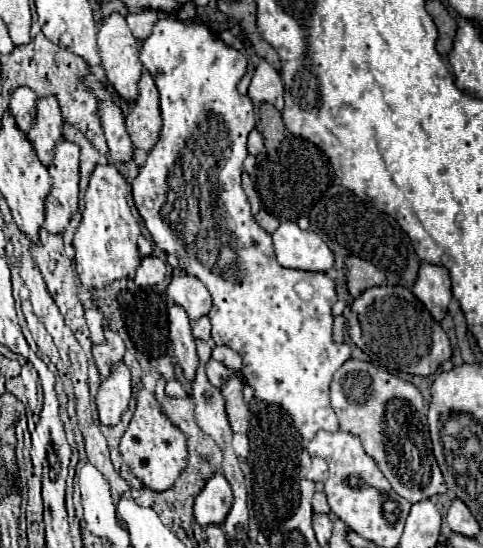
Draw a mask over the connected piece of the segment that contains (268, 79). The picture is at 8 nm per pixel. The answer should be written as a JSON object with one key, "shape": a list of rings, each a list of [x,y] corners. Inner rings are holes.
{"shape":[[[260,61],[252,83],[248,87],[248,97],[254,103],[272,103],[276,109],[284,109],[284,87],[282,87],[282,77],[280,73],[268,63],[268,61]]]}

